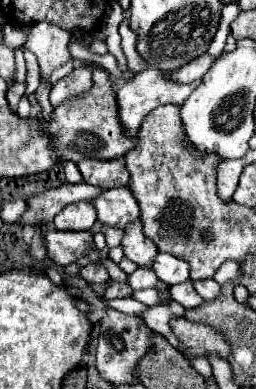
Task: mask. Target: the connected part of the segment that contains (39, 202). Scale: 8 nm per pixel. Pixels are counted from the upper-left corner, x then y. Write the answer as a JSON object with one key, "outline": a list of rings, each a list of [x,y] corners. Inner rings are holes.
{"outline":[[[80,182],[80,184],[64,184],[60,188],[46,190],[38,196],[32,196],[28,200],[28,210],[22,216],[20,224],[48,224],[54,220],[54,216],[68,204],[80,202],[80,200],[94,200],[94,196],[100,196],[102,188]]]}

